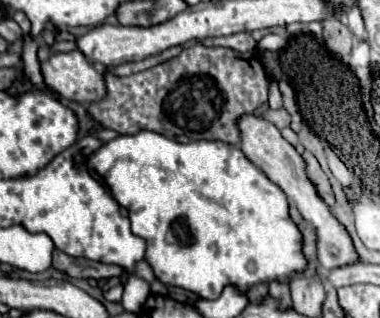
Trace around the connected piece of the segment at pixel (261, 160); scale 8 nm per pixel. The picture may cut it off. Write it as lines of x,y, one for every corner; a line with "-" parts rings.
246,114
240,118
238,122
240,132
242,132
242,144
240,150
274,182
278,184
286,196
290,200
296,202
296,208
300,210
302,218
314,228
316,232
316,252
318,252
318,262
324,270
334,270
334,268
342,268
348,264
356,264
360,262
358,252
354,250
352,238
346,230
344,224
340,224
336,220
336,216
332,214
332,210
324,204
324,200
318,196
314,182
306,176
306,162
302,160
302,156
296,152
296,148
286,142
280,134
280,130
270,124
268,120
254,116
254,114

